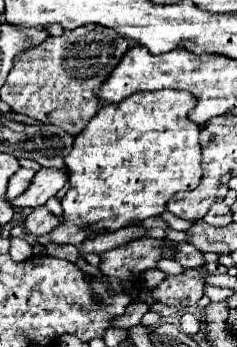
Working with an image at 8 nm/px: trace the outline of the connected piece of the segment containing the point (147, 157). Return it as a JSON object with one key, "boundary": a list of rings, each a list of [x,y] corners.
{"boundary":[[[166,89],[166,91],[152,91],[152,93],[148,93],[148,91],[134,93],[134,95],[126,97],[124,101],[120,101],[118,105],[100,107],[98,113],[94,115],[94,119],[86,125],[86,129],[84,129],[80,135],[76,135],[74,147],[72,147],[72,151],[70,151],[68,157],[66,157],[66,171],[68,171],[70,189],[68,189],[68,193],[66,193],[64,199],[62,199],[62,209],[64,209],[62,217],[64,217],[64,221],[62,221],[58,227],[54,227],[54,229],[50,231],[50,237],[52,237],[56,243],[78,245],[78,243],[82,243],[84,239],[88,239],[90,235],[104,233],[104,231],[112,233],[112,231],[118,231],[118,229],[122,229],[122,227],[136,225],[136,223],[140,223],[140,221],[144,221],[144,219],[148,219],[148,217],[158,217],[158,215],[162,215],[162,213],[166,211],[166,203],[170,201],[170,197],[172,197],[174,193],[194,189],[194,187],[198,185],[198,181],[200,181],[200,175],[202,175],[202,167],[200,167],[202,147],[200,147],[200,143],[198,143],[200,127],[188,119],[188,111],[194,107],[194,103],[196,103],[196,101],[194,101],[194,97],[192,97],[190,93]]]}

